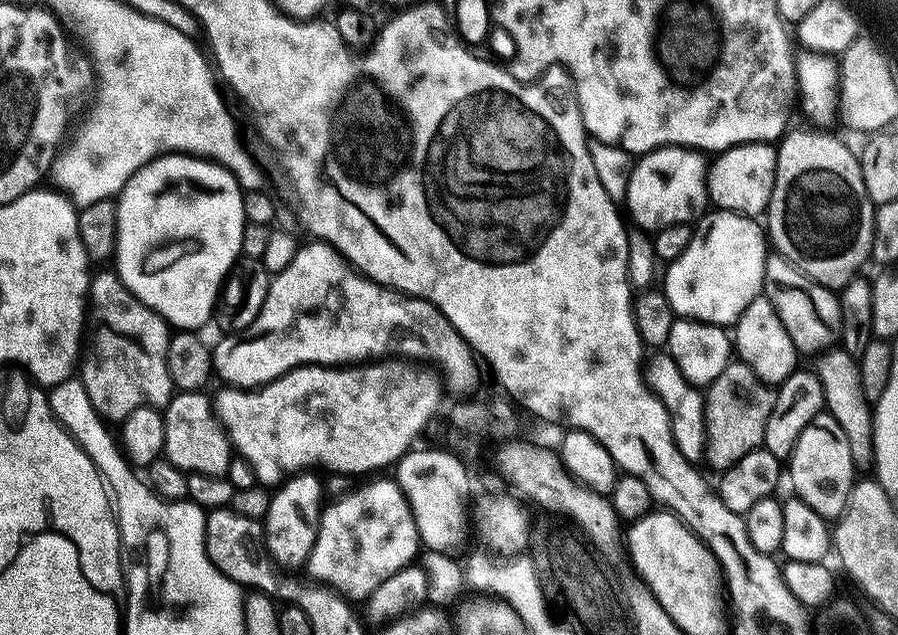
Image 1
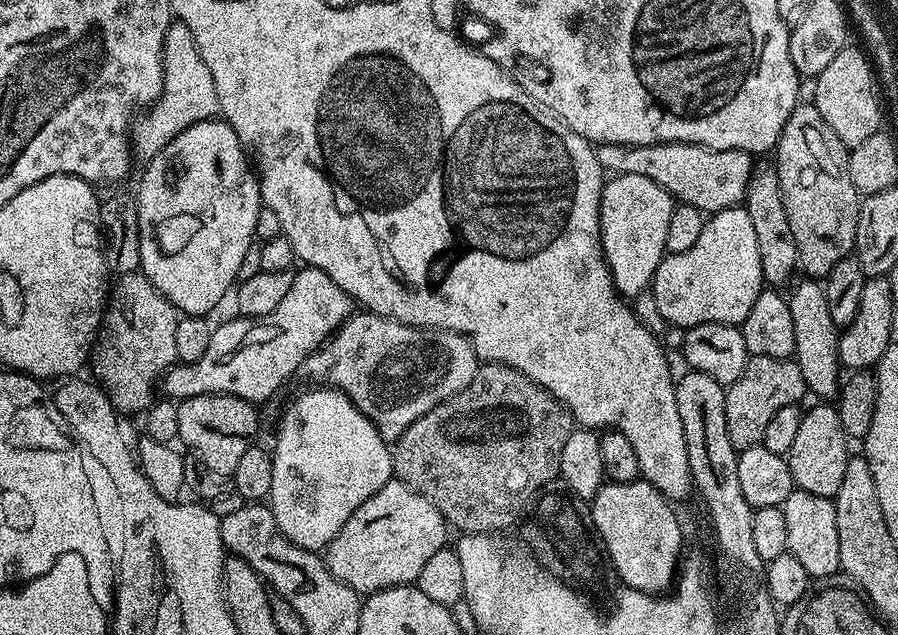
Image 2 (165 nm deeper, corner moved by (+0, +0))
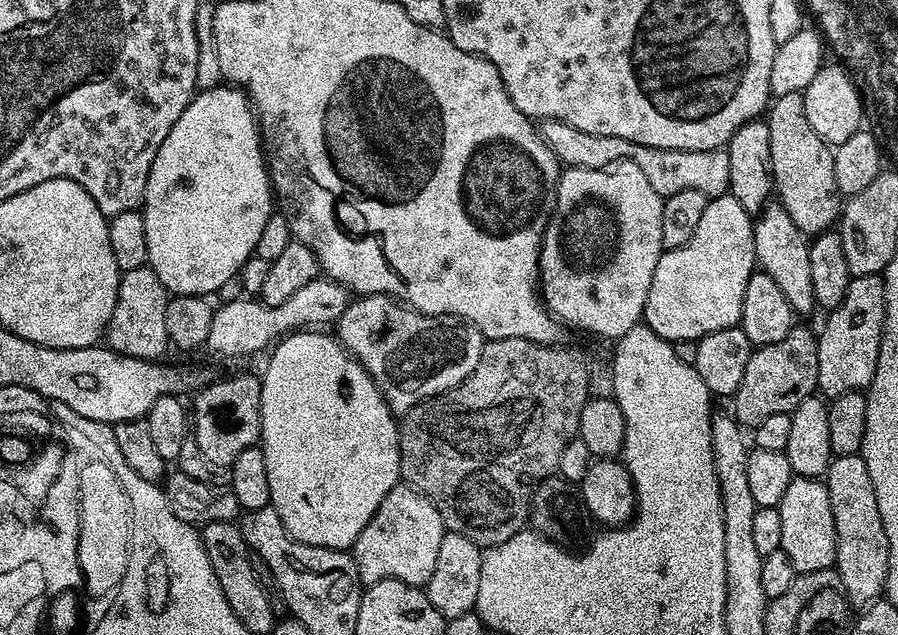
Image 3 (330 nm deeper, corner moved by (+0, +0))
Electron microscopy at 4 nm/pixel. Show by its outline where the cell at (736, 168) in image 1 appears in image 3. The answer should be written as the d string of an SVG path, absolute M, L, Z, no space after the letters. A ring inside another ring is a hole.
M546 120L539 125L540 135L559 157L561 165L569 168L611 168L621 160L634 162L642 174L654 186L661 198L678 194L678 190L702 190L708 197L723 196L730 182L730 158L724 148L714 150L674 150L655 148L630 142L626 138L614 138L610 134L586 134L586 130L574 130L561 120Z

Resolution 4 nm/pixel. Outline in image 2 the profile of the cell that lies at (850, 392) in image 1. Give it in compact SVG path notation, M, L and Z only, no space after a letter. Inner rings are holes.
M800 278L800 281L794 284L791 285L792 293L787 293L786 299L790 306L790 318L794 318L794 359L802 370L804 387L809 393L817 392L820 395L817 397L820 398L835 397L842 380L842 365L836 352L840 341L838 326L834 318L830 318L830 306L826 306L824 289L815 279Z

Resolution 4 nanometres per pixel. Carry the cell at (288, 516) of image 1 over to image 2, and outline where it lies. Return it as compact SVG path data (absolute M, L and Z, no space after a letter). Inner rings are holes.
M308 386L305 392L300 392L296 396L296 400L292 400L288 404L288 409L284 412L284 417L280 420L280 429L276 432L276 448L271 449L272 461L274 462L274 482L270 482L270 507L274 518L278 522L278 526L282 530L282 534L290 542L294 542L300 548L305 548L314 553L327 549L338 530L342 530L342 526L346 524L346 518L350 518L350 514L358 506L362 506L362 502L366 502L366 498L370 498L382 488L386 486L386 482L393 479L392 471L392 448L389 441L382 438L382 434L374 426L374 422L370 422L370 418L366 418L366 414L362 414L362 410L358 410L358 406L354 406L354 402L339 388L330 388L327 386Z

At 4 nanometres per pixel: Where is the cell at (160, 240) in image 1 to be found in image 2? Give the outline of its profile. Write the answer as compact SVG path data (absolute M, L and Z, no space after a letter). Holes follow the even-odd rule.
M222 118L200 121L182 130L176 138L162 149L155 157L147 161L148 169L140 180L140 192L135 193L136 209L138 210L138 230L140 231L140 268L157 290L165 296L181 313L189 316L207 317L224 300L224 295L233 291L237 283L238 266L242 266L242 258L246 258L246 250L254 242L258 214L262 207L260 199L260 181L257 173L250 167L246 149L240 145L238 134L234 134L232 127Z

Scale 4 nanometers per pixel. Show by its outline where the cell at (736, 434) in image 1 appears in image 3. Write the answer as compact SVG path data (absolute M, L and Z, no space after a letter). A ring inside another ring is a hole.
M793 326L782 342L759 345L746 362L746 374L731 401L731 411L737 424L755 430L770 414L791 414L806 397L817 391L818 342L817 333L808 328Z

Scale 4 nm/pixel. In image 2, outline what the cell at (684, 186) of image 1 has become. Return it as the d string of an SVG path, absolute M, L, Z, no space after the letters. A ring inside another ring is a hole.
M638 174L613 175L605 183L604 191L600 193L600 246L604 251L604 260L608 264L614 286L621 296L634 298L651 285L652 276L666 255L666 229L670 226L673 207L671 194L662 186L658 186L658 182L650 182L650 178Z

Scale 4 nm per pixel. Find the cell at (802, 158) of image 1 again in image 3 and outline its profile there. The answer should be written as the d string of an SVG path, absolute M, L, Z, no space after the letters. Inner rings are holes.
M804 93L775 97L767 109L766 119L770 130L772 182L780 207L794 218L794 226L806 234L829 231L837 223L842 197L838 182L834 182L833 149L818 138L818 134L814 134L814 126L806 122Z

